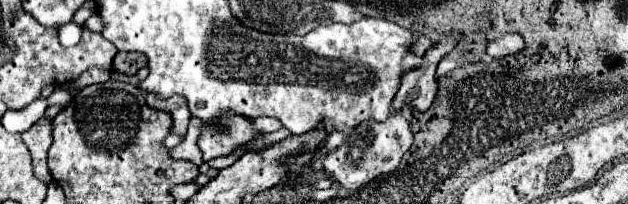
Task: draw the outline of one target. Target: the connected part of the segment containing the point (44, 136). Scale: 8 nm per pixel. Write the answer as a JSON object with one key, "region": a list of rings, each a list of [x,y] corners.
{"region":[[[44,115],[28,131],[22,133],[22,139],[28,145],[32,159],[34,159],[32,161],[34,173],[38,179],[44,179],[44,181],[52,181],[52,177],[48,173],[48,165],[46,165],[46,155],[48,155],[48,149],[52,145],[52,127],[54,127],[52,119],[48,119]]]}

